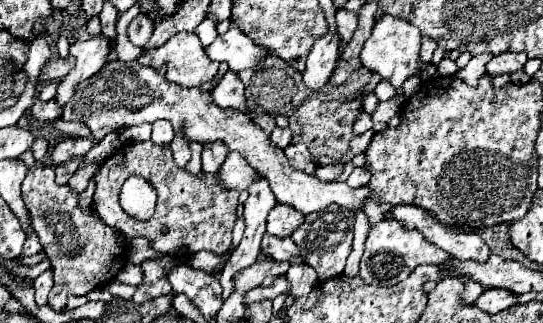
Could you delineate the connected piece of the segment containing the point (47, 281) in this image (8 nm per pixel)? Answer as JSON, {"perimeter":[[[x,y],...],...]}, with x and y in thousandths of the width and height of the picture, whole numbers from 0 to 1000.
{"perimeter":[[[96,836],[77,842],[66,867],[63,867],[63,898],[66,898],[66,941],[81,947],[88,941],[88,910],[96,898]]]}

